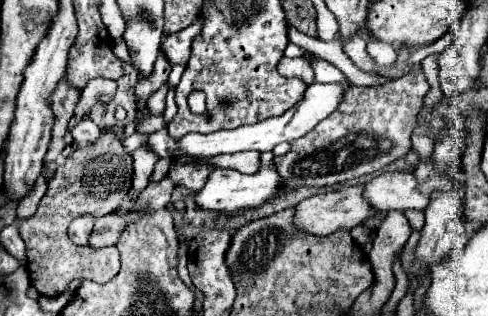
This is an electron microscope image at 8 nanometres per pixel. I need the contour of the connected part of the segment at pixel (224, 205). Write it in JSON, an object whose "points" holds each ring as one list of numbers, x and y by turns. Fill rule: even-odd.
{"points":[[272,151,261,154,262,169,254,175,244,175,232,169,214,169,206,185,196,193,196,205,206,211,236,211,242,207,260,207,280,195,280,179,274,171]]}

